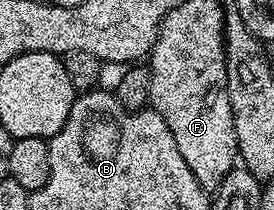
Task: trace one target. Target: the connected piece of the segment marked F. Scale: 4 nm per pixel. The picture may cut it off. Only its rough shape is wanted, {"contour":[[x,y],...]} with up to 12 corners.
{"contour":[[157,38],[149,104],[207,190],[238,163],[225,48]]}

